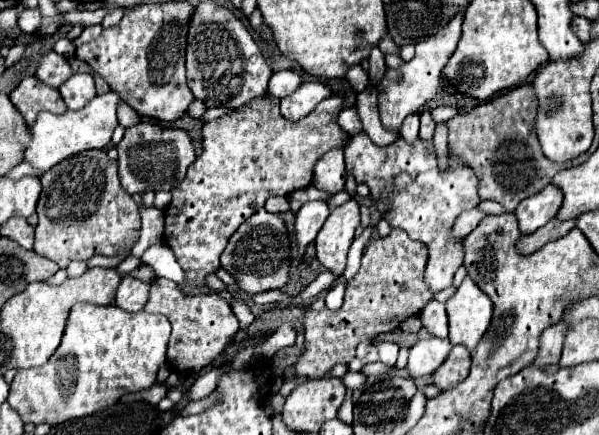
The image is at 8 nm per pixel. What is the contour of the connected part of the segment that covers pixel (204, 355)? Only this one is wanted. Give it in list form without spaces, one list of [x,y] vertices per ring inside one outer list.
[[[153,279],[149,301],[145,303],[145,311],[161,313],[169,317],[173,325],[173,333],[167,349],[167,363],[173,369],[179,369],[179,375],[195,375],[209,363],[213,363],[231,343],[239,331],[239,321],[233,309],[217,295],[183,295],[181,289],[169,279]]]

